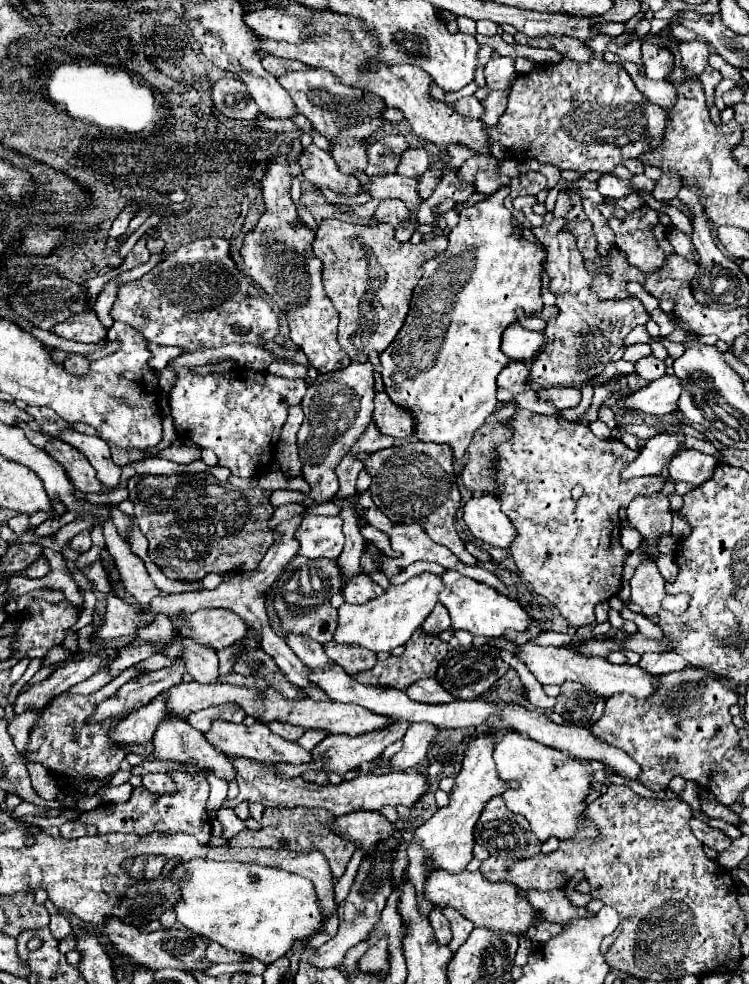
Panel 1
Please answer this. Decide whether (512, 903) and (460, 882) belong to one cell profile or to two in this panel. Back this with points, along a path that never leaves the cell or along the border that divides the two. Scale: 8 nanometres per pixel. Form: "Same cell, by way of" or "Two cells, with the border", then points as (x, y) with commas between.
Same cell, by way of (512, 901), (488, 890)

